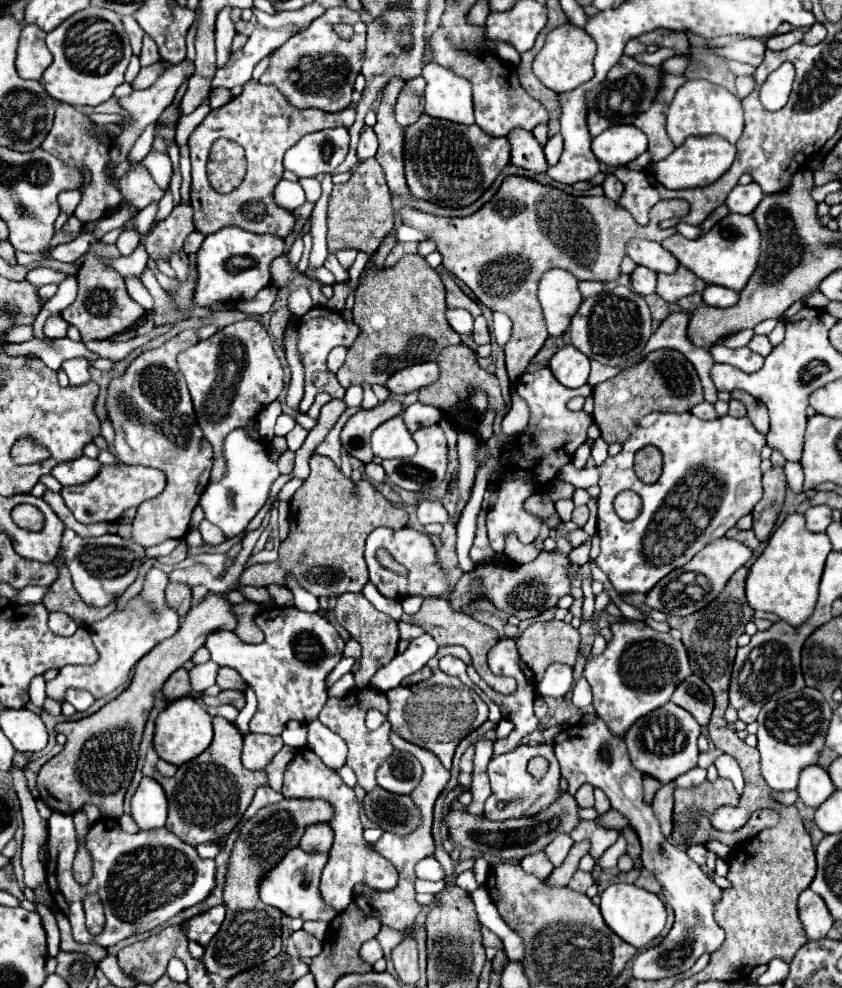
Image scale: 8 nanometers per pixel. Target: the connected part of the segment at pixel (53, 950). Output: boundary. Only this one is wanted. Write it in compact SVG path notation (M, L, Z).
M38 904L38 914L42 916L44 928L48 934L48 954L56 956L60 952L60 932L58 932L58 924L54 920L54 914L44 904Z

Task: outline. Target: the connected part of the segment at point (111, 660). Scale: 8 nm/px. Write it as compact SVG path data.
M150 568L148 574L144 576L144 588L138 596L134 596L124 610L116 610L112 612L108 618L94 622L90 626L90 634L94 636L94 646L100 652L100 660L92 666L64 666L58 676L54 680L48 682L48 696L52 696L54 700L64 700L64 692L68 688L80 688L80 690L88 690L92 692L97 699L92 706L84 712L76 712L73 720L84 718L98 711L102 706L120 695L130 684L130 672L134 668L134 664L146 656L156 644L160 644L162 640L166 640L168 636L176 634L178 630L178 622L180 616L174 608L170 608L166 604L166 584L168 584L168 576L158 570L158 568Z

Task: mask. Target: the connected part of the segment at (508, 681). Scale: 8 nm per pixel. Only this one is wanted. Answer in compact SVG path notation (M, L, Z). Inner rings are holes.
M424 598L422 602L422 608L414 614L414 616L408 616L408 614L402 614L400 618L402 622L408 622L408 624L416 624L416 626L422 626L436 642L438 646L464 646L470 656L472 656L472 665L476 668L476 672L498 692L502 694L510 694L516 689L516 680L510 677L498 677L490 672L487 664L488 650L498 642L498 632L486 624L480 624L476 622L472 616L464 614L464 612L454 612L446 602L444 598Z

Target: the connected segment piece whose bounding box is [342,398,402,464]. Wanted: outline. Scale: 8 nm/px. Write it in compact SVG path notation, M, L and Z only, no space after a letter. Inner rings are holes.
M388 398L372 410L358 410L342 430L342 446L350 456L356 456L364 464L372 462L374 454L368 444L368 436L388 418L394 418L402 412L402 404L398 400Z

